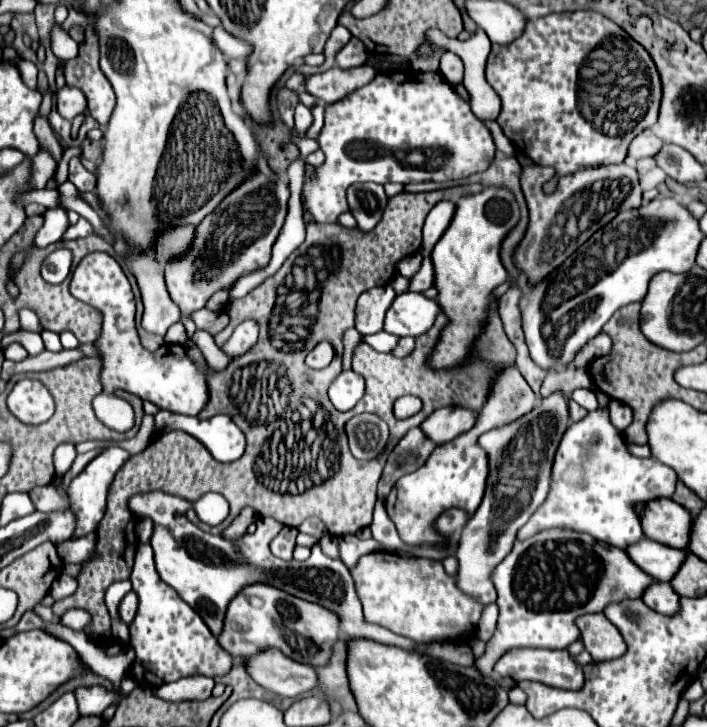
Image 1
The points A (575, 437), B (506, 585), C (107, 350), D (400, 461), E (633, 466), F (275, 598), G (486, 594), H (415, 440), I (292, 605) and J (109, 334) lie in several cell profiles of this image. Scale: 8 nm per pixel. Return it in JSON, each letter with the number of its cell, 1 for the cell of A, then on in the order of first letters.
{"A":1,"B":2,"C":3,"D":4,"E":1,"F":5,"G":6,"H":4,"I":5,"J":3}

